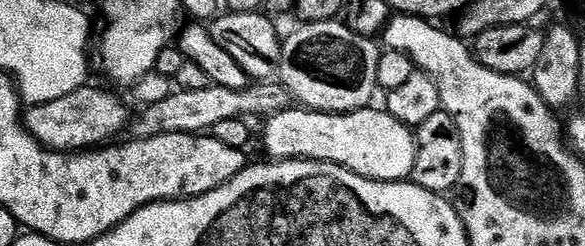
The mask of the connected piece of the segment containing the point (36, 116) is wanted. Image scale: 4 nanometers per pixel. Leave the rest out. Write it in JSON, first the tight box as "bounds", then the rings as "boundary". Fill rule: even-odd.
{"bounds":[23,84,131,155],"boundary":[[[86,84],[67,96],[59,96],[59,100],[29,106],[24,111],[23,121],[29,134],[35,136],[40,146],[54,150],[56,154],[67,155],[92,151],[112,143],[116,139],[113,137],[124,126],[126,129],[130,125],[131,113],[115,95]]]}

